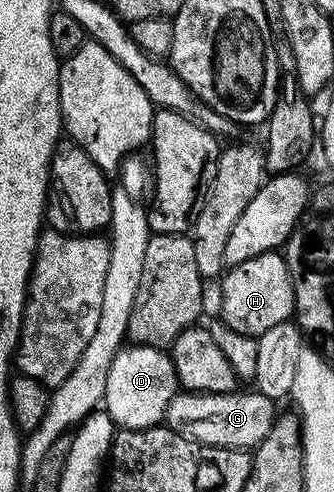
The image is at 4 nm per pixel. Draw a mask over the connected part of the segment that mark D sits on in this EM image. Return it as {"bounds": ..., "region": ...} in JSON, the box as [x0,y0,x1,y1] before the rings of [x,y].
{"bounds":[103,345,179,430],"region":[[[126,345],[117,353],[107,376],[107,392],[103,409],[111,416],[114,427],[142,430],[164,423],[171,400],[179,392],[172,357],[153,346]]]}

